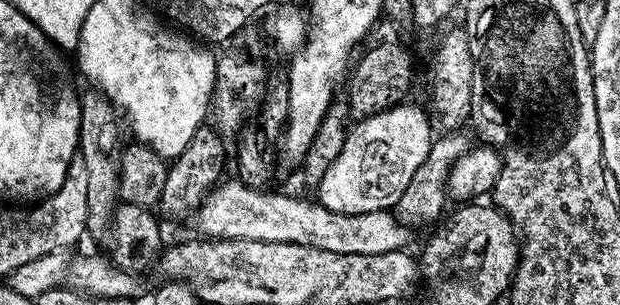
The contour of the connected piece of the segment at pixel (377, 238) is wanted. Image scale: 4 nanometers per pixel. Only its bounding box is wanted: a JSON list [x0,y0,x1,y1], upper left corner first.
[193,180,408,256]

